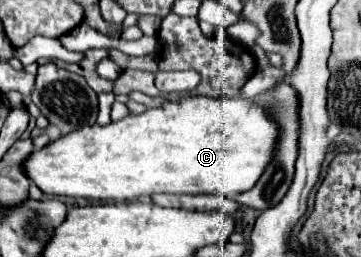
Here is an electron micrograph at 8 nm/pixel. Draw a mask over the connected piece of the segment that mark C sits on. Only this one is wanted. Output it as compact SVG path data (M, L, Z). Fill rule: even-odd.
M187 97L179 103L165 103L141 115L127 115L109 125L79 127L79 131L61 135L43 149L33 151L23 165L23 173L45 193L53 197L83 197L97 201L137 201L141 195L155 193L202 193L235 199L237 193L251 189L265 171L277 129L265 111L247 99L211 99Z

